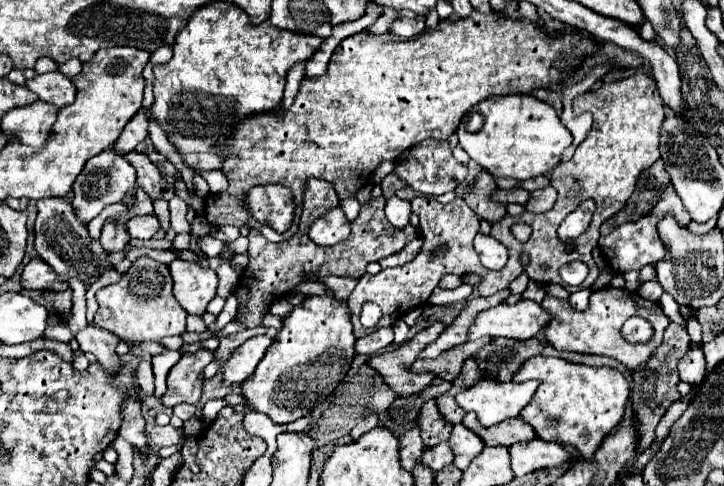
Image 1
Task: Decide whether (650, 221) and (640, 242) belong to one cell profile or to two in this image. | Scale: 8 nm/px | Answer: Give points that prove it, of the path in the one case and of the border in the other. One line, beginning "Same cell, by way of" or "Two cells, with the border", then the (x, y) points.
Same cell, by way of (649, 234)

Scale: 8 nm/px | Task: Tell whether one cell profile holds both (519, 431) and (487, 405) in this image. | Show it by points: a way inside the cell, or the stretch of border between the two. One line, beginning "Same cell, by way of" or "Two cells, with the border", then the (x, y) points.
Two cells, with the border (467, 412), (474, 413), (478, 417), (478, 422), (482, 426), (485, 426), (486, 428), (498, 425), (500, 422), (508, 420), (508, 418), (519, 417)

